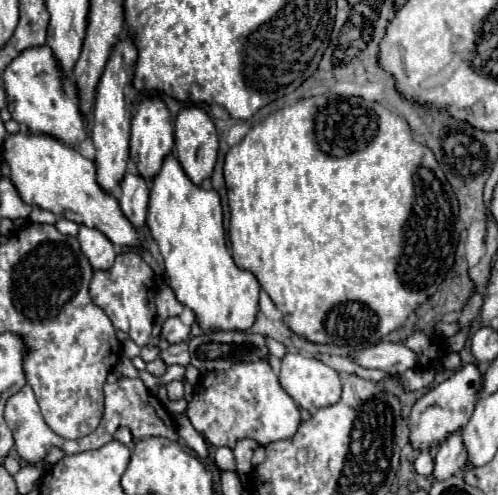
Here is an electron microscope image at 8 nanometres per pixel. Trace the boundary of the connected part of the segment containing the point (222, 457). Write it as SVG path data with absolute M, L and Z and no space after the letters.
M220 446L216 448L216 454L214 454L214 462L220 470L236 470L236 460L234 460L234 454L228 446Z

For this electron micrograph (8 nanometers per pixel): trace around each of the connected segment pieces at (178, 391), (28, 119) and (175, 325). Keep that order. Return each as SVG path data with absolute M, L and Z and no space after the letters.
M174 380L174 382L166 384L166 390L168 390L168 398L170 400L184 398L184 382L182 380Z
M48 46L22 50L4 70L4 84L8 96L8 110L16 122L28 124L32 132L54 134L70 146L76 146L86 138L84 116L78 108L76 86L70 78L64 78L52 50Z
M176 316L176 318L168 318L164 322L160 338L164 338L168 344L178 344L178 342L186 342L188 340L188 332L190 332L190 328L184 326L180 322L180 318Z

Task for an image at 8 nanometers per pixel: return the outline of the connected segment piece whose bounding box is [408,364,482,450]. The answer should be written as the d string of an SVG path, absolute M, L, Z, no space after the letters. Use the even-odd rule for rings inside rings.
M466 364L462 370L458 370L454 376L438 384L436 388L428 390L414 406L408 418L410 428L410 444L414 450L426 450L432 446L438 446L444 442L450 434L458 432L472 416L478 392L480 392L480 380L482 374L476 364Z

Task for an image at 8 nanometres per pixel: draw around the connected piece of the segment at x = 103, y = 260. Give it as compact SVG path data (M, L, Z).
M80 226L78 242L94 270L110 270L112 268L112 262L116 258L116 246L100 230Z

